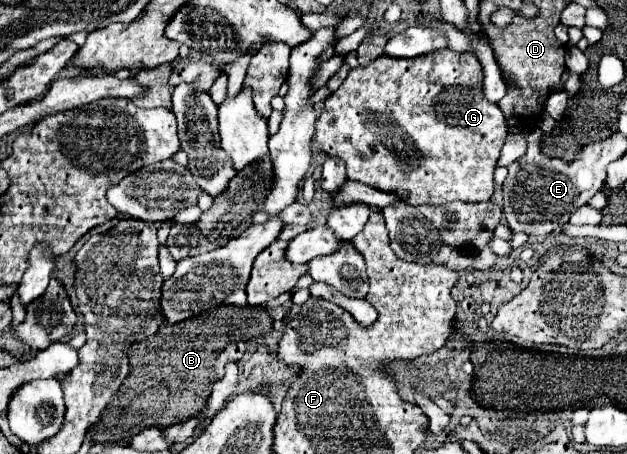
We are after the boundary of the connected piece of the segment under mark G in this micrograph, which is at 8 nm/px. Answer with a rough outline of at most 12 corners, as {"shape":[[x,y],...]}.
{"shape":[[474,53],[380,55],[318,147],[410,205],[488,201],[508,137]]}

